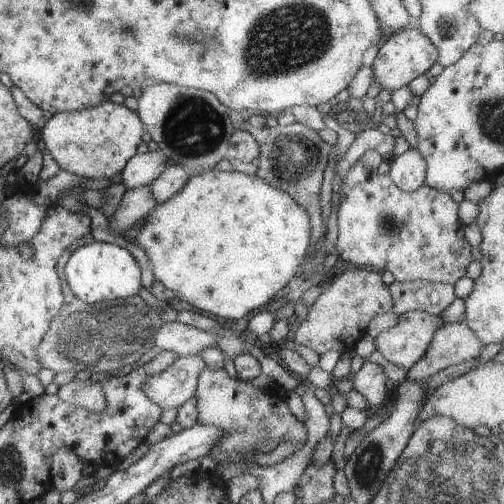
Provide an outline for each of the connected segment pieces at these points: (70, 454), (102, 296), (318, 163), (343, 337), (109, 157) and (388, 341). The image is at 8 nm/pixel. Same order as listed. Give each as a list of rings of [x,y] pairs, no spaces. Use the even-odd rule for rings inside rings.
[[[61,448],[52,457],[50,478],[52,487],[60,491],[74,490],[83,476],[83,460],[74,450]]]
[[[93,241],[79,246],[64,267],[66,282],[76,299],[85,303],[108,302],[136,295],[140,290],[140,267],[134,256],[124,247]]]
[[[247,120],[244,121],[240,130],[246,130],[260,145],[260,165],[258,175],[265,181],[271,182],[272,186],[285,190],[298,204],[307,210],[311,222],[312,243],[309,250],[311,254],[315,243],[324,234],[325,226],[320,210],[320,188],[324,169],[328,164],[332,146],[328,145],[318,132],[300,123],[292,123],[281,127],[254,127]]]
[[[355,267],[346,270],[330,282],[324,292],[311,304],[306,319],[300,322],[294,332],[295,344],[303,344],[319,355],[336,350],[348,353],[355,348],[361,337],[367,334],[369,322],[382,313],[390,313],[393,300],[389,287],[382,282],[378,271]]]
[[[108,100],[79,111],[55,114],[37,134],[42,150],[52,154],[61,170],[67,170],[82,178],[110,178],[122,172],[126,163],[138,152],[138,144],[142,142],[145,131],[145,126],[136,111],[127,108],[124,103],[117,104]]]
[[[408,311],[399,315],[398,322],[388,330],[381,332],[374,339],[375,348],[378,352],[392,364],[412,368],[430,348],[430,343],[437,328],[444,325],[443,318],[424,311]]]

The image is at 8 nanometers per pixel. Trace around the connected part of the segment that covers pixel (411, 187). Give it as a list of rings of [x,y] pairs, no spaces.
[[[408,149],[403,155],[390,160],[389,177],[392,182],[406,192],[414,192],[425,184],[427,162],[414,149]]]

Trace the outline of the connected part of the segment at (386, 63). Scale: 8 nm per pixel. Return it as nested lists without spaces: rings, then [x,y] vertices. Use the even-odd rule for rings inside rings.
[[[407,29],[395,31],[384,39],[369,58],[369,65],[373,68],[375,79],[382,88],[393,91],[408,86],[420,74],[426,74],[438,60],[438,55],[438,49],[420,29]]]

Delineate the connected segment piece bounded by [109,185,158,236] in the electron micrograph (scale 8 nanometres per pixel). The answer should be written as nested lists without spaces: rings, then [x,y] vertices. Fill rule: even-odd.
[[[150,185],[128,189],[124,193],[121,207],[115,212],[115,217],[109,221],[117,234],[124,236],[131,226],[142,222],[146,216],[158,206]]]

